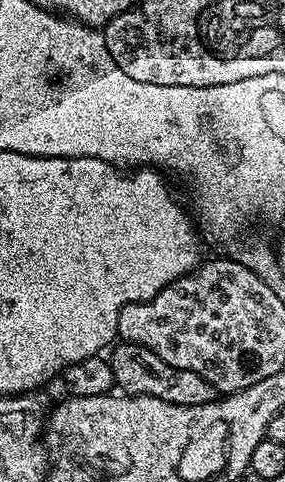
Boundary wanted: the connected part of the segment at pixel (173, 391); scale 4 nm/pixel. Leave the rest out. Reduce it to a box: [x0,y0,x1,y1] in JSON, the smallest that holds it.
[111,341,218,406]

